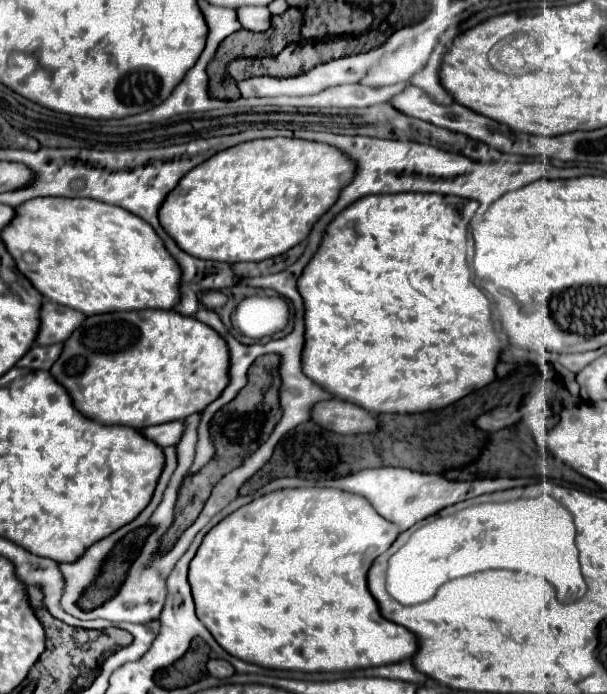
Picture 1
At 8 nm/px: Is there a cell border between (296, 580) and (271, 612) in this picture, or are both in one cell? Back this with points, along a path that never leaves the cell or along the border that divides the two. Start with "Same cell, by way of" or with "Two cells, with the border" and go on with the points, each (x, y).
Same cell, by way of (312, 586), (279, 607)

